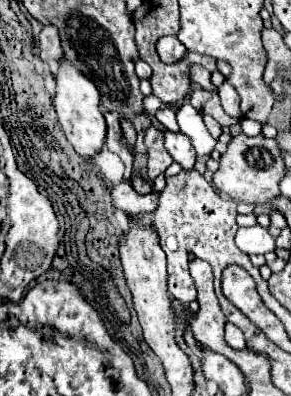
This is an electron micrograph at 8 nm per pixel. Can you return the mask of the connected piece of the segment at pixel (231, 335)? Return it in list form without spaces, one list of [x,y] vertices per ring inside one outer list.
[[[231,323],[225,325],[225,341],[227,341],[231,347],[235,347],[235,349],[245,349],[245,339],[243,339],[241,329],[235,327],[235,325],[231,325]]]

